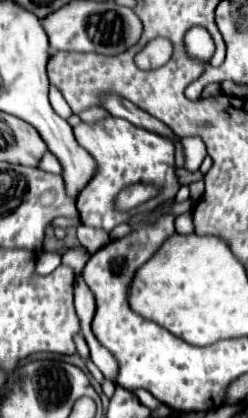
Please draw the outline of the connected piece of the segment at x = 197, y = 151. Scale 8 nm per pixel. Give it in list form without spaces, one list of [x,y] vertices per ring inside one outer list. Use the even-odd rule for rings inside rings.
[[[188,137],[188,139],[182,139],[180,143],[184,149],[184,167],[188,171],[198,171],[202,159],[206,157],[204,141],[200,141],[200,137]]]

